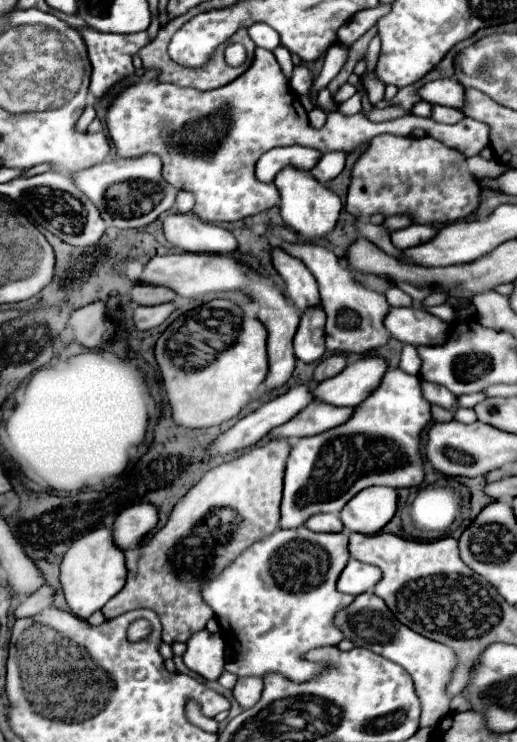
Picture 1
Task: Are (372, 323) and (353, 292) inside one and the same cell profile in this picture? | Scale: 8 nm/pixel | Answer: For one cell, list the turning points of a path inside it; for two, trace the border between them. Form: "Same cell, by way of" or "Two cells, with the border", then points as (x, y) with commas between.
Same cell, by way of (371, 307)

